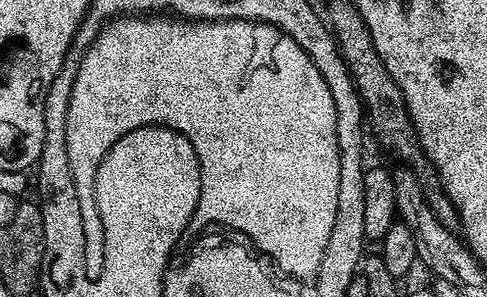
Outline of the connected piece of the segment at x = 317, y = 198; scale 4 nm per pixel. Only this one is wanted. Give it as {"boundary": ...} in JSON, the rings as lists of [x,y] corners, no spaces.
{"boundary":[[[121,16],[101,25],[100,35],[92,41],[90,48],[84,53],[84,59],[80,62],[70,92],[70,104],[66,116],[66,156],[70,160],[70,176],[74,176],[74,192],[78,192],[78,208],[82,211],[82,232],[86,236],[86,256],[82,260],[82,265],[84,274],[93,280],[100,275],[100,269],[104,267],[104,229],[99,226],[96,217],[98,168],[106,152],[110,152],[110,148],[118,144],[118,140],[122,140],[126,132],[143,126],[168,126],[172,130],[177,130],[182,136],[186,136],[190,144],[194,144],[194,152],[198,156],[200,165],[200,195],[198,208],[194,208],[194,216],[188,225],[189,231],[200,229],[203,231],[208,228],[203,226],[208,226],[211,222],[217,222],[220,226],[229,226],[230,229],[237,230],[237,232],[232,231],[237,235],[245,234],[240,236],[247,239],[261,255],[269,254],[282,273],[289,274],[292,278],[315,279],[318,268],[322,264],[322,252],[326,252],[330,231],[334,229],[334,216],[338,216],[338,168],[340,167],[336,135],[338,120],[334,112],[334,96],[330,96],[330,88],[326,88],[326,80],[322,72],[314,68],[314,60],[306,56],[304,49],[289,34],[283,34],[280,29],[268,22],[249,22],[246,18],[201,22],[179,16]]]}

